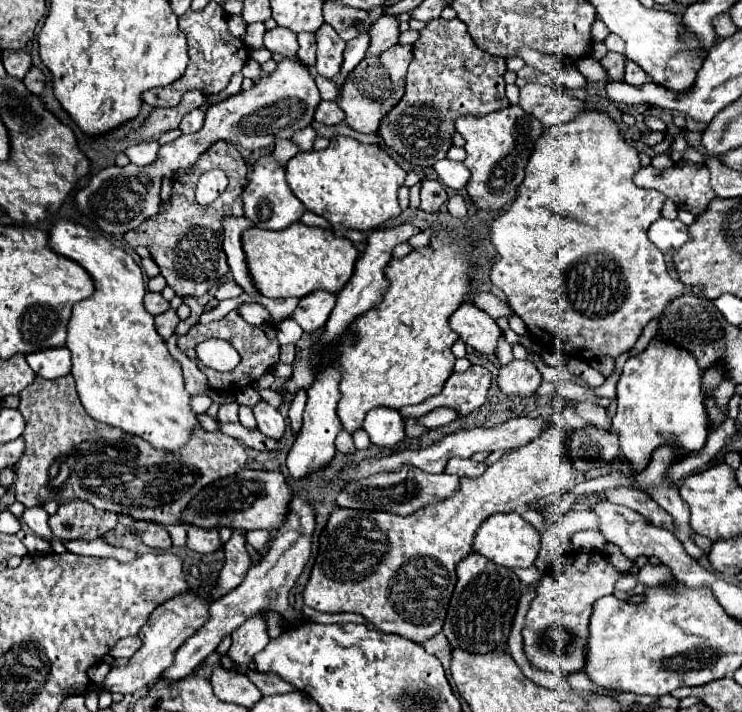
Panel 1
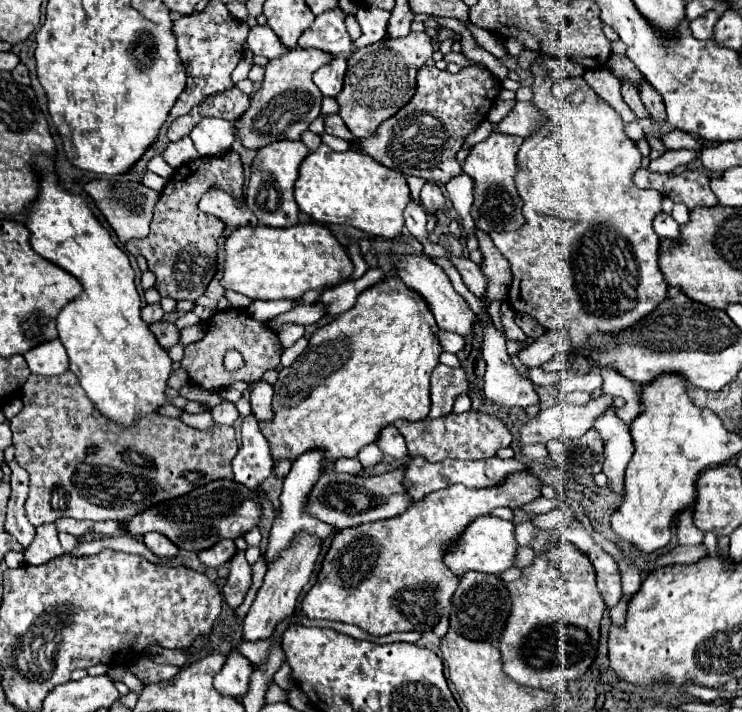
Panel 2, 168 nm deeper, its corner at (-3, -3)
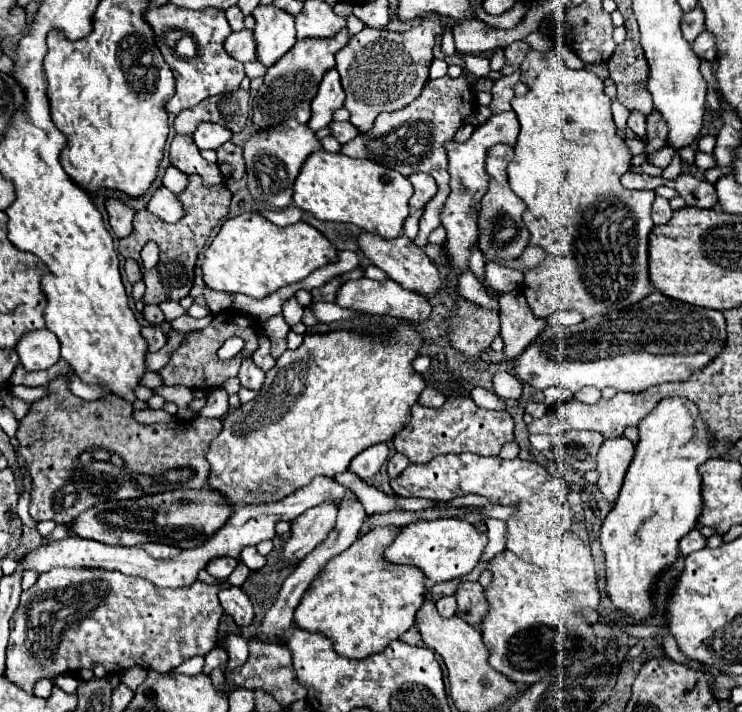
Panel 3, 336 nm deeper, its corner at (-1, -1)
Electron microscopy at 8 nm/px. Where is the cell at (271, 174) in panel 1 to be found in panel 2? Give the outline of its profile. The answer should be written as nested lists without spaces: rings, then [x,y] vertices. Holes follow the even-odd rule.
[[[278,140],[258,150],[252,160],[252,174],[246,192],[246,204],[256,218],[266,226],[294,226],[298,222],[298,204],[294,200],[294,182],[298,178],[298,166],[308,156],[308,148],[302,140]]]

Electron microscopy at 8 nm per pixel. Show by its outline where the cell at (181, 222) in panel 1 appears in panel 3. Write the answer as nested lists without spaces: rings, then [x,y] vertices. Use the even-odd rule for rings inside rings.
[[[198,174],[188,176],[188,186],[176,194],[178,202],[184,208],[184,218],[176,224],[166,224],[162,218],[148,210],[140,210],[134,220],[134,230],[130,236],[120,240],[120,254],[124,258],[134,258],[140,262],[140,250],[146,242],[156,242],[160,248],[160,262],[156,268],[142,268],[146,282],[146,304],[160,304],[162,300],[180,300],[188,296],[194,284],[194,266],[198,260],[198,252],[204,248],[212,228],[216,228],[222,220],[230,216],[230,192],[228,190],[206,190],[202,186],[202,178]]]

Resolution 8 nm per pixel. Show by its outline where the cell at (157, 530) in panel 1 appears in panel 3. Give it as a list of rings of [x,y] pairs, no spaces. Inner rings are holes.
[[[150,542],[150,544],[144,544],[142,546],[152,558],[174,558],[178,556],[182,550],[178,550],[176,546],[166,546],[166,544],[156,544],[156,542]]]

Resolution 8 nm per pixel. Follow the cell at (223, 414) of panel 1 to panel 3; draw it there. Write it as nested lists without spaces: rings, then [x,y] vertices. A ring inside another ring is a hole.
[[[216,388],[208,394],[206,406],[200,410],[200,416],[204,418],[224,418],[228,414],[228,394],[222,388]]]

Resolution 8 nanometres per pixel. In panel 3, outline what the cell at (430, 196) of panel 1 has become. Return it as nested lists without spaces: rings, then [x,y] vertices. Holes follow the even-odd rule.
[[[418,172],[418,174],[412,174],[408,180],[414,186],[414,194],[410,198],[410,206],[412,208],[424,208],[424,204],[436,194],[434,178],[430,178],[424,172]]]

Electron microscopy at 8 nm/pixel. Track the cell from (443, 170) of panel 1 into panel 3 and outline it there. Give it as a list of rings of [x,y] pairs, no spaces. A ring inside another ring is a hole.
[[[474,244],[472,248],[470,248],[470,270],[476,274],[476,278],[482,282],[482,272],[484,272],[484,256],[482,256],[482,250],[478,248],[478,244]]]

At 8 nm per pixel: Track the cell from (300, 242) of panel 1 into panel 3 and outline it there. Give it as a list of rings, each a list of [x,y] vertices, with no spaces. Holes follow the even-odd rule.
[[[256,212],[228,218],[204,254],[204,282],[212,290],[240,292],[250,298],[266,298],[282,286],[304,280],[314,270],[338,260],[328,238],[306,222],[276,226]]]

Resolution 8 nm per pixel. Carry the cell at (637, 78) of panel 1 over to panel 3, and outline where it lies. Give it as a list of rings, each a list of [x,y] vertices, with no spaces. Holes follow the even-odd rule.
[[[654,108],[650,112],[650,116],[646,118],[646,134],[648,134],[648,148],[646,148],[646,154],[652,152],[652,150],[658,150],[662,148],[666,142],[666,120],[662,120],[662,114]]]

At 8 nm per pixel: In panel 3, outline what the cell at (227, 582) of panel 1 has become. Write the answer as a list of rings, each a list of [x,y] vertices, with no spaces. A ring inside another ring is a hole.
[[[230,586],[224,592],[220,592],[218,596],[220,596],[220,604],[222,604],[224,612],[230,614],[236,624],[246,626],[252,622],[252,618],[254,618],[252,602],[248,600],[242,586]]]

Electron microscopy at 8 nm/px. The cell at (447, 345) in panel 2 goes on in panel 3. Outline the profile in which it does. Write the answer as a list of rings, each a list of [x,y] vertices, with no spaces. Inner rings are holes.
[[[358,278],[358,280],[348,280],[344,282],[338,292],[334,304],[358,312],[368,312],[368,314],[380,314],[380,316],[394,316],[394,318],[406,318],[412,322],[424,322],[430,318],[430,302],[422,298],[420,294],[404,290],[400,284],[394,280],[370,280],[370,278]]]

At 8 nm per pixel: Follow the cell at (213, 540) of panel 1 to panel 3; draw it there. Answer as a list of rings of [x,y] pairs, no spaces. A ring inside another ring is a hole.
[[[220,556],[220,558],[212,558],[208,564],[206,564],[206,570],[210,576],[214,576],[216,580],[226,580],[234,568],[236,568],[238,562],[234,562],[232,556]]]

